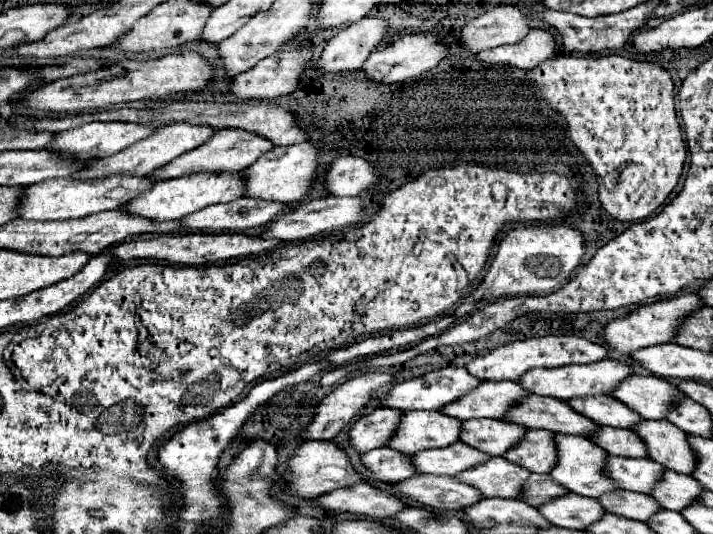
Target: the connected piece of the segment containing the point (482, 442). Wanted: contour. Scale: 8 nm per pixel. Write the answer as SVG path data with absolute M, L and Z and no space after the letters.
M469 419L465 421L465 427L461 427L459 441L495 457L515 447L523 439L525 431L525 427L501 419Z

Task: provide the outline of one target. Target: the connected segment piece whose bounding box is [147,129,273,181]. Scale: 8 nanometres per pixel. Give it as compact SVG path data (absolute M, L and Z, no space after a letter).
M225 129L225 131L217 131L201 147L195 147L193 151L179 155L179 159L169 161L165 167L159 167L157 171L149 173L147 177L153 181L167 181L167 179L177 179L177 177L189 175L189 173L233 173L233 171L241 171L241 169L249 167L251 163L255 163L271 147L273 145L267 139L261 139L259 135L247 133L243 129Z

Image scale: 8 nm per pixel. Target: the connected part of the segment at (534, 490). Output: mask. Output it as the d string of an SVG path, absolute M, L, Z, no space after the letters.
M531 473L529 479L525 481L525 491L521 491L521 499L533 507L539 507L547 503L549 499L555 499L559 495L565 495L567 489L555 483L549 475L539 475Z

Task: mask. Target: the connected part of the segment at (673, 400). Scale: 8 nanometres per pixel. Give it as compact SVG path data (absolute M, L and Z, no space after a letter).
M629 375L619 387L609 391L623 405L631 407L641 419L665 419L667 413L677 405L681 391L665 379L655 375Z

